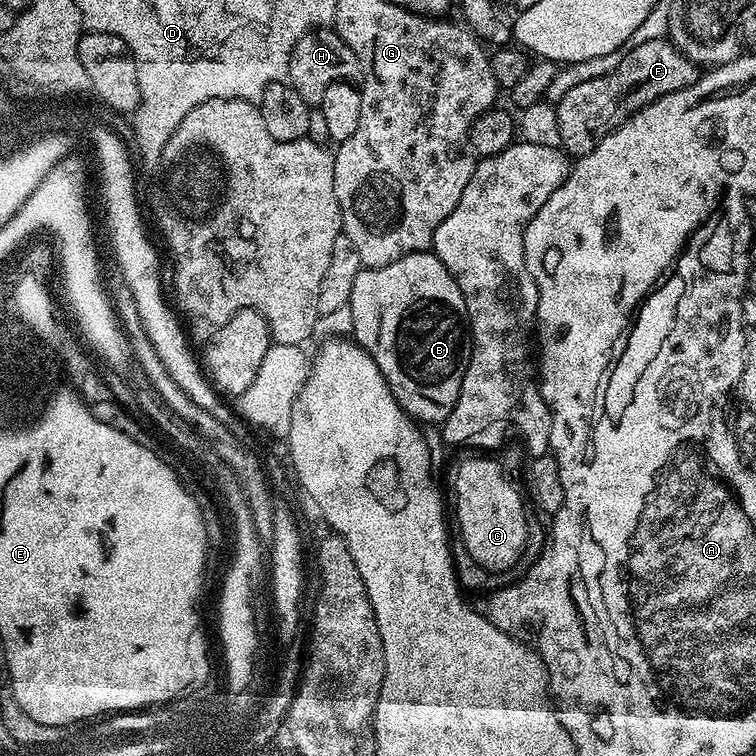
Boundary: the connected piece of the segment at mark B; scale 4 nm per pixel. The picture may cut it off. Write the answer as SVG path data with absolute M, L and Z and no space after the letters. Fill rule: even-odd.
M431 250L411 252L381 268L361 267L358 278L354 278L350 305L353 312L351 335L355 343L372 353L394 398L421 425L443 425L444 420L450 418L450 410L454 410L454 402L458 402L462 378L466 378L466 366L472 357L472 333L468 326L466 302L450 270L446 270L446 266ZM412 308L416 311L416 325L412 328L411 336L408 323L412 320Z

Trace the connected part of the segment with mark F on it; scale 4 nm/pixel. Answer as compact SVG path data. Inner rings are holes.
M668 38L651 40L642 42L642 46L628 48L624 52L622 63L615 70L610 70L610 74L602 74L602 78L590 78L590 82L581 82L579 86L572 87L567 94L562 94L560 100L555 101L558 129L561 134L559 147L569 157L579 158L590 154L590 150L594 150L598 142L602 142L602 138L606 138L615 128L621 128L636 112L642 111L664 96L692 88L698 83L702 75L701 65L694 63L684 51L679 47L675 48L670 41Z

